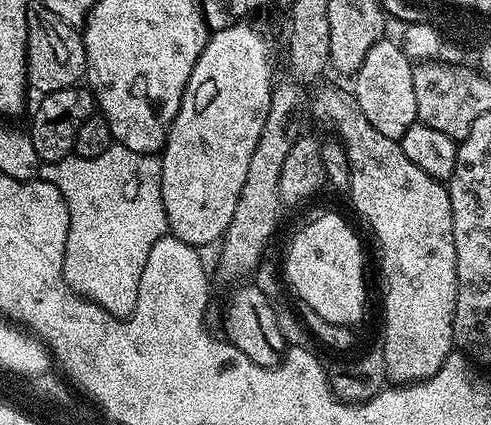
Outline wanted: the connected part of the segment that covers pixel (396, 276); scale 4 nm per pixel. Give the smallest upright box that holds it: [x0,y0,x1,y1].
[308,88,458,385]

